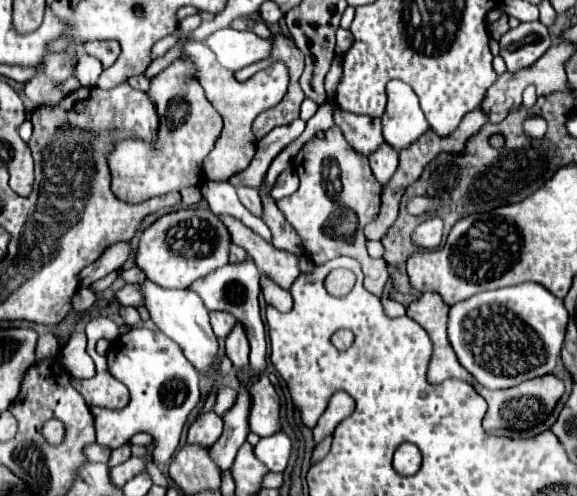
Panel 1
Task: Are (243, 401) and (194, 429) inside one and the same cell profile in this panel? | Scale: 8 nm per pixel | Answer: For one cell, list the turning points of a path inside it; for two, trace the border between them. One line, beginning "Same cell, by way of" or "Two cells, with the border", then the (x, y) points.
Two cells, with the border (209, 449), (211, 446), (213, 446), (213, 444), (215, 444), (215, 442), (217, 442), (217, 440), (221, 437), (221, 434), (223, 433), (223, 419)

